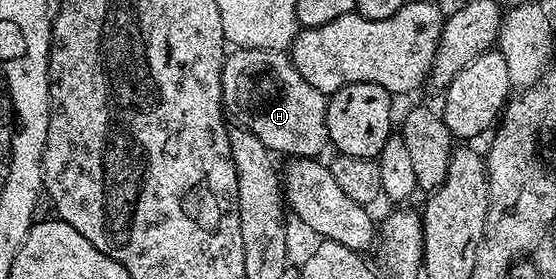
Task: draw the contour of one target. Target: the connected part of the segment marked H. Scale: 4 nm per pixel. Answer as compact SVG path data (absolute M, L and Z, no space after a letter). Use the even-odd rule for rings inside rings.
M242 47L226 58L221 70L224 114L255 133L255 137L278 156L317 157L324 147L330 146L326 102L325 94L303 81L299 69L295 69L292 58L285 51Z

